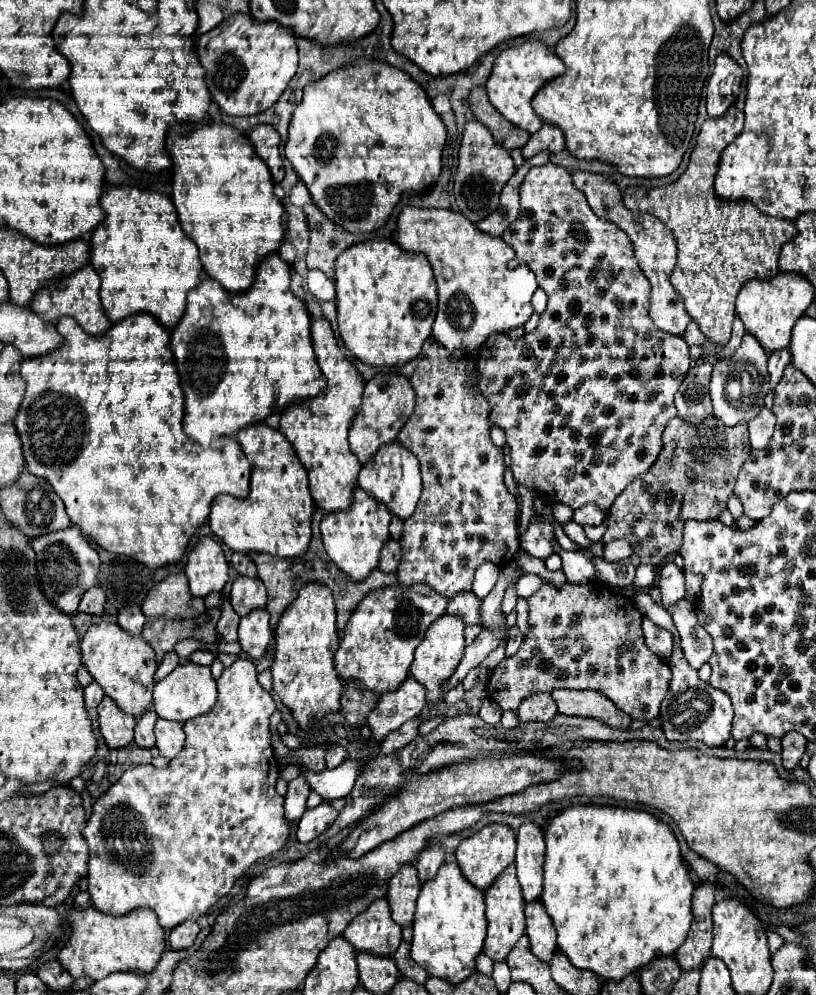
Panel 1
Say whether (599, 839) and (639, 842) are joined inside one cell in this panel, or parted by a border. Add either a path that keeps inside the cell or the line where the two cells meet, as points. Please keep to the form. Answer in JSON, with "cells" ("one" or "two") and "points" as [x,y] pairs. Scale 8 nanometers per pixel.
{"cells":"one","points":[[624,856]]}

